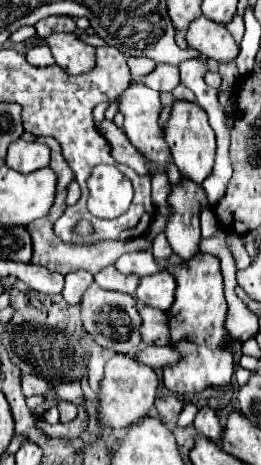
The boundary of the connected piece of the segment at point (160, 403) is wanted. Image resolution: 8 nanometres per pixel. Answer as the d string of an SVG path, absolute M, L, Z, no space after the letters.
M167 394L167 396L159 396L155 400L155 408L157 408L157 414L159 418L165 422L165 424L173 424L177 420L177 416L181 414L183 410L183 400L175 394Z

